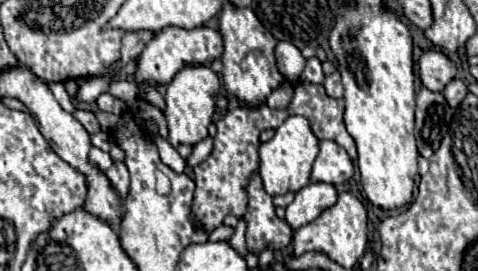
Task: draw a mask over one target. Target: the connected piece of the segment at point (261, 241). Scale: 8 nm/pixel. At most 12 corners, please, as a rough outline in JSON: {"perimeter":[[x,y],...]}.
{"perimeter":[[258,170],[246,186],[252,254],[286,248],[292,228],[274,212]]}

